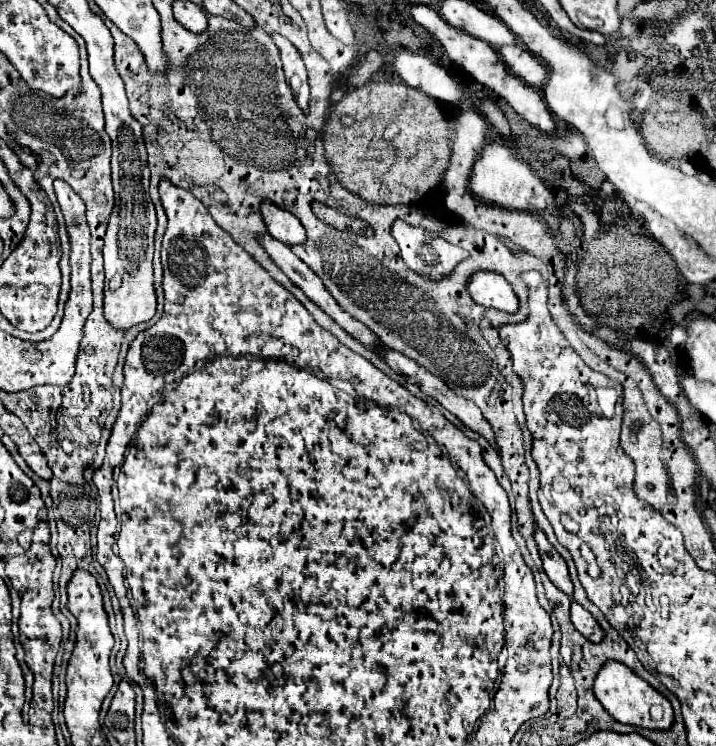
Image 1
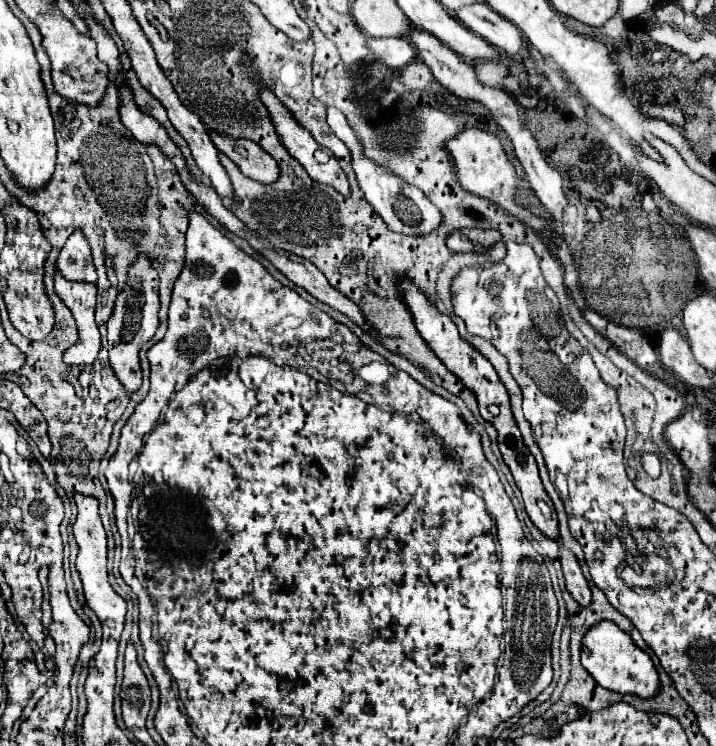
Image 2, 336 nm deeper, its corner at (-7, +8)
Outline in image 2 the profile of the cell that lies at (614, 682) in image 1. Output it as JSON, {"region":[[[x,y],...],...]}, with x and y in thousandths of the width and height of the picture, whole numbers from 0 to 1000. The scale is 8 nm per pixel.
{"region":[[[856,832],[831,835],[814,854],[811,891],[828,905],[828,910],[853,926],[884,929],[892,934],[915,934],[920,929],[920,905],[909,881],[892,870],[884,857],[867,846]]]}

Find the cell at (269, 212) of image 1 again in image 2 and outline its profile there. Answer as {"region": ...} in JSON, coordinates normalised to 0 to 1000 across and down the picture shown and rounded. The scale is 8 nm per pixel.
{"region":[[[292,176],[292,184],[300,192],[300,197],[311,202],[317,210],[323,210],[345,237],[362,245],[381,245],[387,240],[390,235],[387,216],[356,189],[311,184],[303,176]]]}

